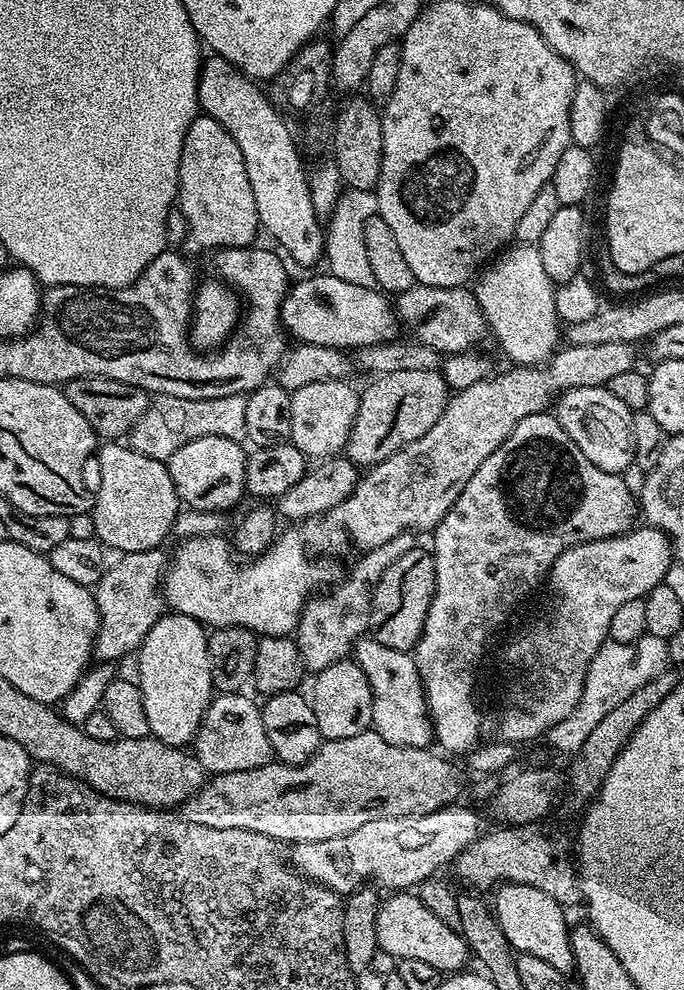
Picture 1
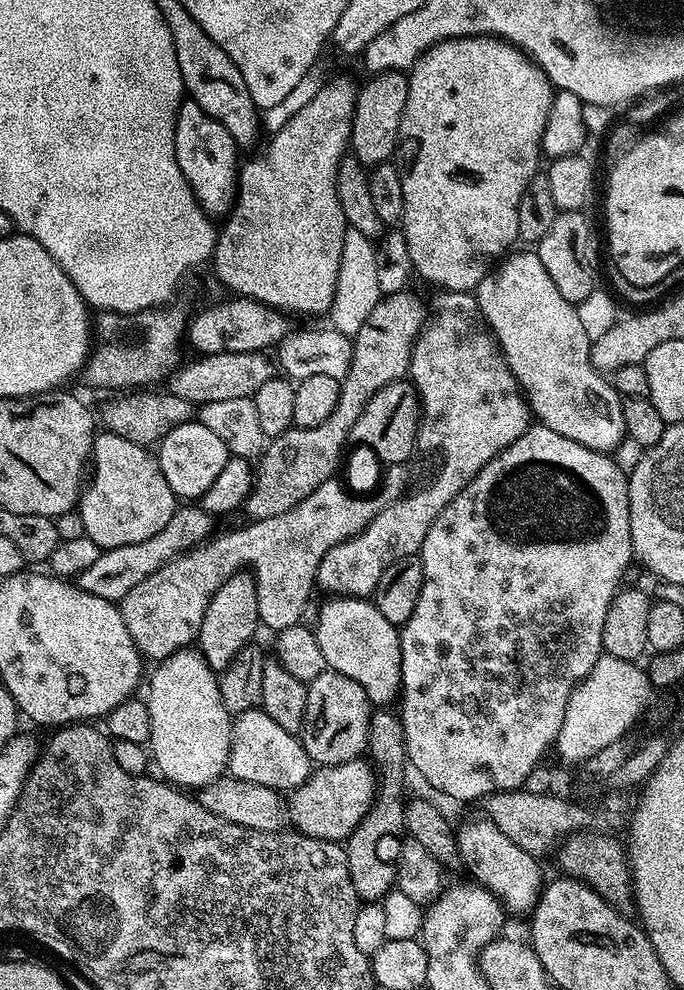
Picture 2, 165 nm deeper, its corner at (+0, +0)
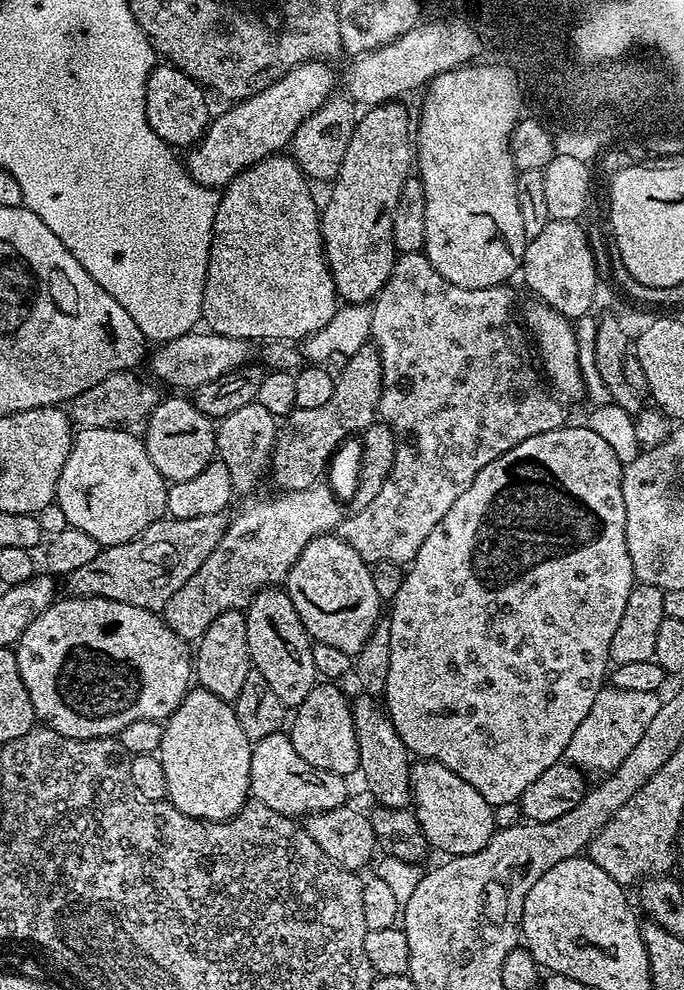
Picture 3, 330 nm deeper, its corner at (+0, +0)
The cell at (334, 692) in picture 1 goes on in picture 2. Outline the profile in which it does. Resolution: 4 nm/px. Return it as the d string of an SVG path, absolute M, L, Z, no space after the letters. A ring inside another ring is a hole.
M331 670L308 684L304 726L298 735L313 765L341 764L357 759L367 749L368 727L374 705L368 701L366 690L354 678Z

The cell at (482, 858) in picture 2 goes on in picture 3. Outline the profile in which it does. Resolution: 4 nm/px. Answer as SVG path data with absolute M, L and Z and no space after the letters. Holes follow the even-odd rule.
M420 760L412 765L412 799L414 801L414 813L417 822L420 823L421 832L425 836L425 842L429 849L437 848L440 852L445 852L445 857L465 856L466 854L478 854L478 850L482 850L482 846L486 846L486 842L490 842L493 832L498 827L498 821L494 813L493 805L486 802L486 798L482 798L482 794L478 794L478 790L474 790L474 786L470 786L470 782L462 782L462 778L458 778L458 774L454 774L454 770L450 770L446 766L442 766L433 760Z

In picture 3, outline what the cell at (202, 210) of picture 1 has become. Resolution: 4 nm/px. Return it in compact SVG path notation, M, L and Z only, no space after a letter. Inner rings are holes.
M168 62L157 63L152 69L146 86L146 118L150 130L158 134L167 144L187 150L198 143L208 129L208 100L205 89L192 80L181 69Z

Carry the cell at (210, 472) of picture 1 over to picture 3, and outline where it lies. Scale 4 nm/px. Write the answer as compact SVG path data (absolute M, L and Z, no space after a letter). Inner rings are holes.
M172 394L172 397L161 399L158 407L148 415L146 423L143 425L142 439L146 450L150 454L150 462L158 466L158 474L162 474L164 479L177 484L186 482L186 478L194 478L194 474L199 474L206 470L206 466L216 456L216 430L213 421L209 420L206 414L202 414L192 405L191 399L184 400L180 394Z

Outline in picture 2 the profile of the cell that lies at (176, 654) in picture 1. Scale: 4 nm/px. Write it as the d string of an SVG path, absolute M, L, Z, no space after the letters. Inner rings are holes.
M192 646L181 648L180 651L170 654L153 668L156 669L153 670L152 677L150 677L150 672L146 680L146 688L148 684L146 699L150 710L148 744L155 767L156 764L160 767L159 775L165 781L184 790L199 790L208 784L213 784L217 778L225 775L228 767L233 721L226 706L222 706L222 694L217 673L204 660L203 654Z

